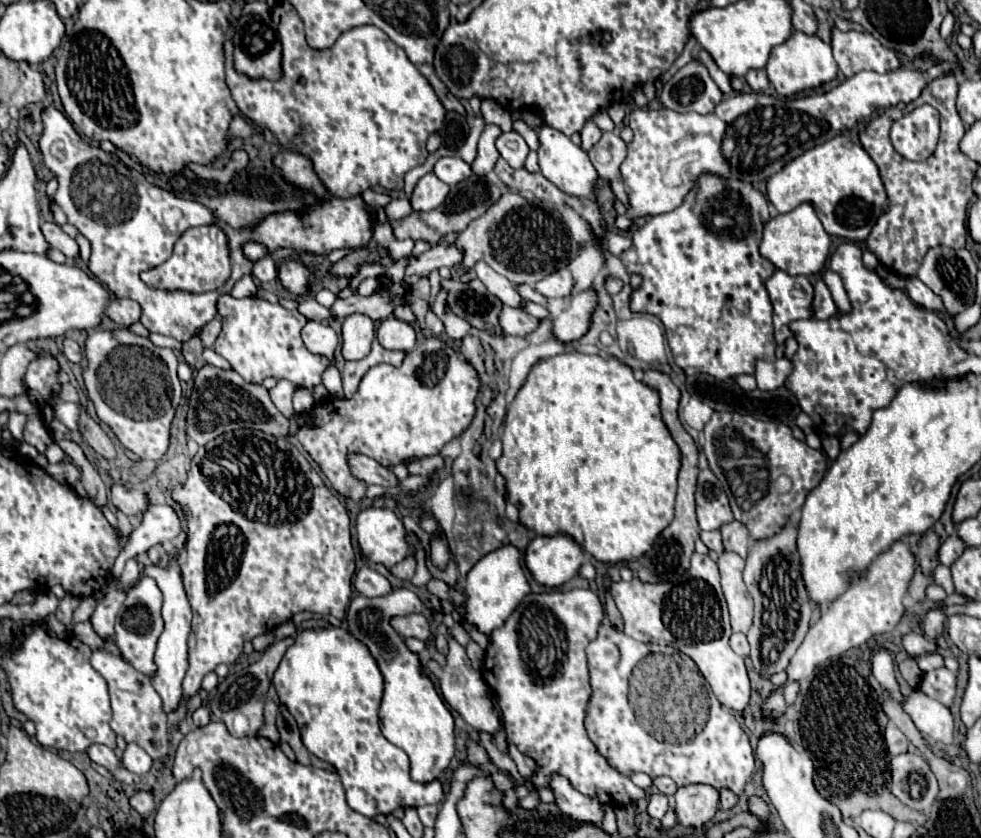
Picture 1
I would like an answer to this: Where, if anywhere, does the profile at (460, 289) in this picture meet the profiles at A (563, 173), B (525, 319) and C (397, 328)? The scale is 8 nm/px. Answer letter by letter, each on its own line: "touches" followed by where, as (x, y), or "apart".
A: apart
B: touches (499, 320)
C: apart

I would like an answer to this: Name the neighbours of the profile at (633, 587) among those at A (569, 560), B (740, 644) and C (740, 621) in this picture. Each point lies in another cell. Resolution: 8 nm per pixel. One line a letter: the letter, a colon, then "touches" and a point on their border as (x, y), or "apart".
A: apart
B: touches (733, 649)
C: touches (724, 597)

